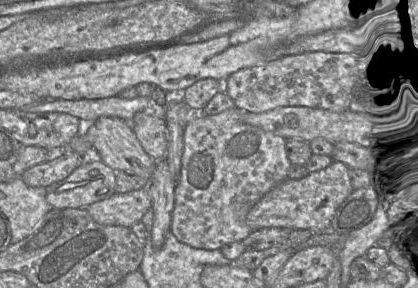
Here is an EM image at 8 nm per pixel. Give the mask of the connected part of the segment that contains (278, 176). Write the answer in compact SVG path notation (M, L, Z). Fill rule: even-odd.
M237 107L214 115L205 115L202 111L199 111L194 113L192 119L189 120L185 126L184 148L181 157L180 172L176 178L175 204L172 211L170 232L172 232L176 239L178 239L180 242L193 248L220 250L226 244L244 240L250 233L254 231L246 221L247 214L251 208L274 187L289 178L289 172L293 164L289 160L286 153L286 139L244 122L243 113L247 112L248 111L241 111L241 109Z

